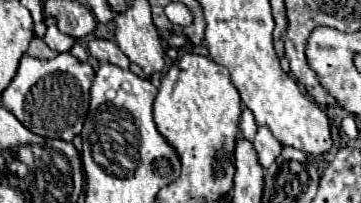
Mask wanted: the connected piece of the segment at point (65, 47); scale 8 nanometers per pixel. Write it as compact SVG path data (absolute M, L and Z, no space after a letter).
M51 25L51 27L47 29L45 43L47 43L51 49L59 51L59 53L67 53L67 51L71 51L71 47L77 43L77 39L73 39L73 37L69 37L69 35L59 33L59 29L57 29L55 25Z

